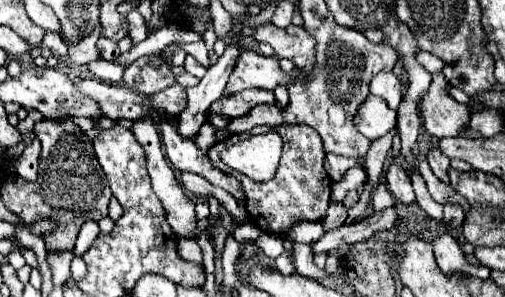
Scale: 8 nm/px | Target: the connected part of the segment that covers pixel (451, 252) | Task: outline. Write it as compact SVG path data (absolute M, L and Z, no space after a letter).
M441 234L433 240L433 252L435 252L435 260L439 264L439 268L445 272L445 274L451 274L451 272L465 272L469 276L475 276L475 278L489 278L489 272L485 266L473 266L465 260L465 254L463 250L459 248L459 244L455 242L455 238L451 234Z

